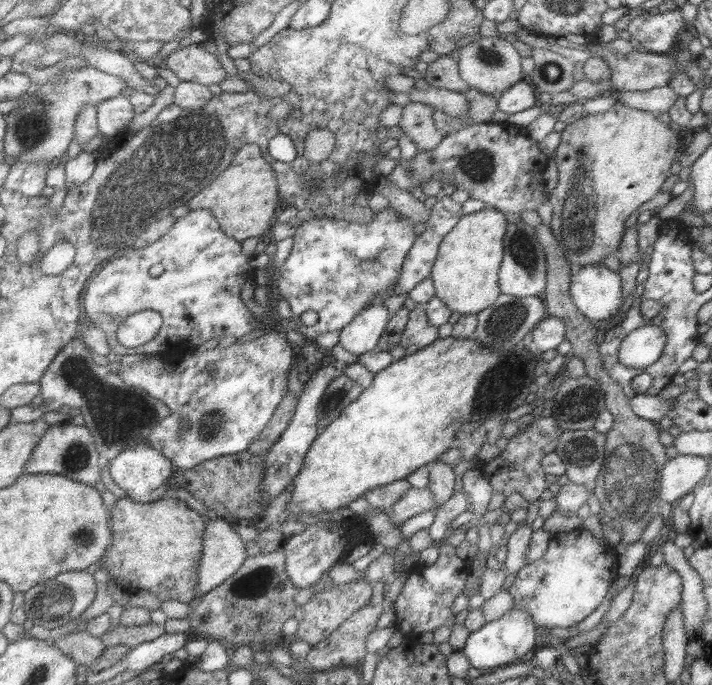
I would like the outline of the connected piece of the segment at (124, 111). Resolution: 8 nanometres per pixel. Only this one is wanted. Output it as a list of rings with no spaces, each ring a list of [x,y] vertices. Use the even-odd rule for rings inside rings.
[[[117,96],[109,101],[103,102],[98,107],[98,122],[100,133],[109,138],[117,137],[133,118],[136,111],[130,98],[126,96]]]

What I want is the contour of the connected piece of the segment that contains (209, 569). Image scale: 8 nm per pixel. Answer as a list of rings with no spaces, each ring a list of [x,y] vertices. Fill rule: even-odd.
[[[218,517],[208,521],[196,587],[198,594],[205,596],[217,589],[244,566],[248,561],[246,543],[227,519]]]

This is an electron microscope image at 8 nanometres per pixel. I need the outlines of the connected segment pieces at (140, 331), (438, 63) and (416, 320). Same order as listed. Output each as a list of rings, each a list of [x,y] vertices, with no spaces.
[[[156,310],[136,312],[119,327],[119,342],[126,348],[143,346],[157,337],[163,325],[163,315]]]
[[[439,55],[428,63],[424,77],[426,86],[443,88],[459,93],[468,90],[469,86],[459,77],[458,59],[455,55]]]
[[[416,304],[408,311],[407,324],[404,326],[398,345],[405,349],[406,355],[411,355],[437,338],[439,338],[437,326],[429,324],[423,306]]]

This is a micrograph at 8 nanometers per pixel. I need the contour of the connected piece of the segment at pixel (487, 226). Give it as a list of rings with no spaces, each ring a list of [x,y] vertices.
[[[495,209],[465,214],[456,226],[439,243],[437,258],[431,267],[435,297],[439,298],[450,312],[476,314],[493,304],[500,295],[498,270],[503,258],[503,235],[506,228],[505,216]]]

